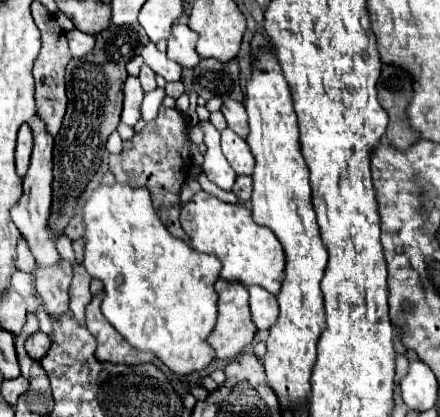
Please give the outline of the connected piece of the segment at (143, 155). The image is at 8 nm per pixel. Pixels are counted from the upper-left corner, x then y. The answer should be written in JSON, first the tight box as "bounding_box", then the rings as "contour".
{"bounding_box":[110,108,190,242],"contour":[[[160,108],[158,118],[148,122],[142,132],[138,132],[130,142],[124,142],[124,150],[120,154],[110,156],[110,172],[116,182],[128,184],[132,188],[148,188],[154,210],[168,228],[170,234],[188,242],[188,234],[180,226],[180,190],[188,178],[190,170],[190,150],[188,150],[188,124],[176,108]]]}

